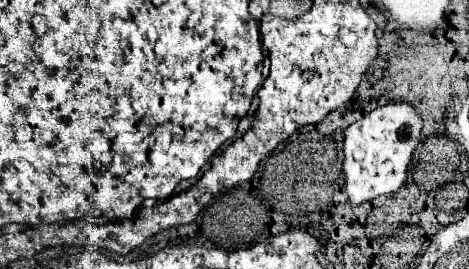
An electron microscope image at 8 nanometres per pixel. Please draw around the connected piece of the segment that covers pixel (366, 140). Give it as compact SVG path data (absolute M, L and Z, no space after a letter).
M385 104L345 130L345 188L351 204L373 200L381 194L397 192L407 182L407 170L415 146L421 140L423 118L407 104Z

